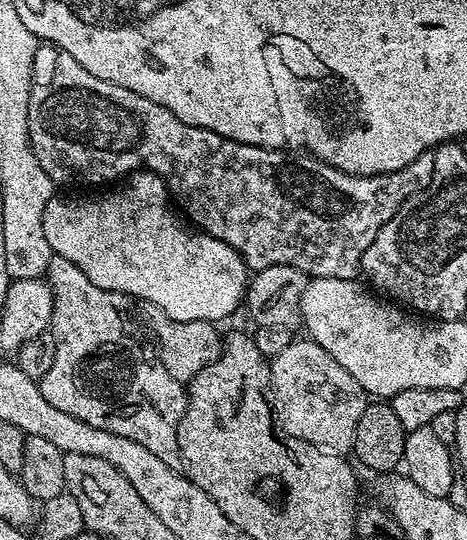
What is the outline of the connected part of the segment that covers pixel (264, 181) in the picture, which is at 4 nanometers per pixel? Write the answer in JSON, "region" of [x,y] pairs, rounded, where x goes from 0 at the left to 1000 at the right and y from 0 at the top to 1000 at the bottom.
{"region":[[[86,81],[81,94],[71,109],[71,131],[66,133],[66,174],[62,176],[62,206],[58,207],[58,248],[66,259],[66,276],[75,281],[79,302],[105,324],[105,331],[116,335],[120,344],[135,343],[221,343],[227,335],[246,335],[253,328],[270,330],[274,324],[302,315],[321,313],[323,319],[340,322],[358,341],[358,356],[368,367],[379,369],[381,378],[400,385],[396,402],[415,422],[456,435],[456,443],[473,443],[478,450],[490,450],[520,476],[520,485],[529,489],[531,500],[544,502],[567,494],[636,494],[660,515],[672,517],[694,513],[696,517],[747,517],[762,519],[777,489],[782,465],[790,465],[790,450],[807,443],[807,428],[850,398],[850,391],[869,372],[884,369],[919,339],[927,339],[927,294],[929,281],[916,280],[893,287],[876,309],[859,309],[859,317],[833,317],[816,324],[797,328],[758,328],[722,309],[713,309],[694,298],[681,298],[649,280],[608,280],[604,276],[561,276],[548,269],[527,269],[495,261],[486,254],[475,254],[471,246],[458,246],[445,239],[433,239],[420,231],[398,231],[370,206],[328,191],[328,183],[310,183],[310,176],[293,176],[293,169],[276,169],[276,161],[259,161],[251,154],[233,154],[225,146],[208,146],[208,139],[191,139],[156,102],[148,102],[135,91],[124,91],[120,83]]]}

